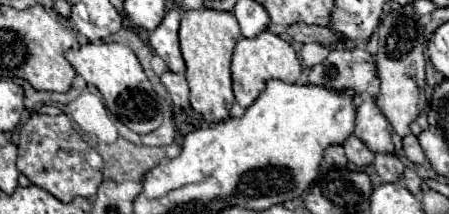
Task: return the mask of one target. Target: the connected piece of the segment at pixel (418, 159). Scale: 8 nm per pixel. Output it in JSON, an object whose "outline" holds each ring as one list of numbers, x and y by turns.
{"outline":[[407,135,403,137,403,151,405,151,405,157,411,161,411,163,425,163,425,155,423,155,423,149,417,141,415,135]]}

